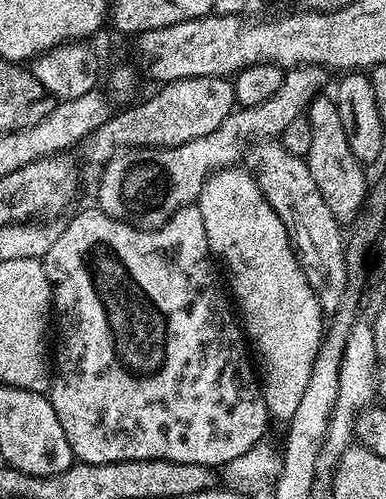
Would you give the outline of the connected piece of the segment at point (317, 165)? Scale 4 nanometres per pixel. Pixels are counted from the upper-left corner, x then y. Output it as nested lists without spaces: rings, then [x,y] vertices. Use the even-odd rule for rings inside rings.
[[[329,95],[315,96],[308,109],[308,121],[312,144],[304,157],[307,168],[312,172],[313,181],[320,188],[324,202],[331,208],[338,222],[342,226],[353,225],[368,199],[367,169],[348,147],[348,134],[344,134],[344,125],[340,123],[340,110]]]

